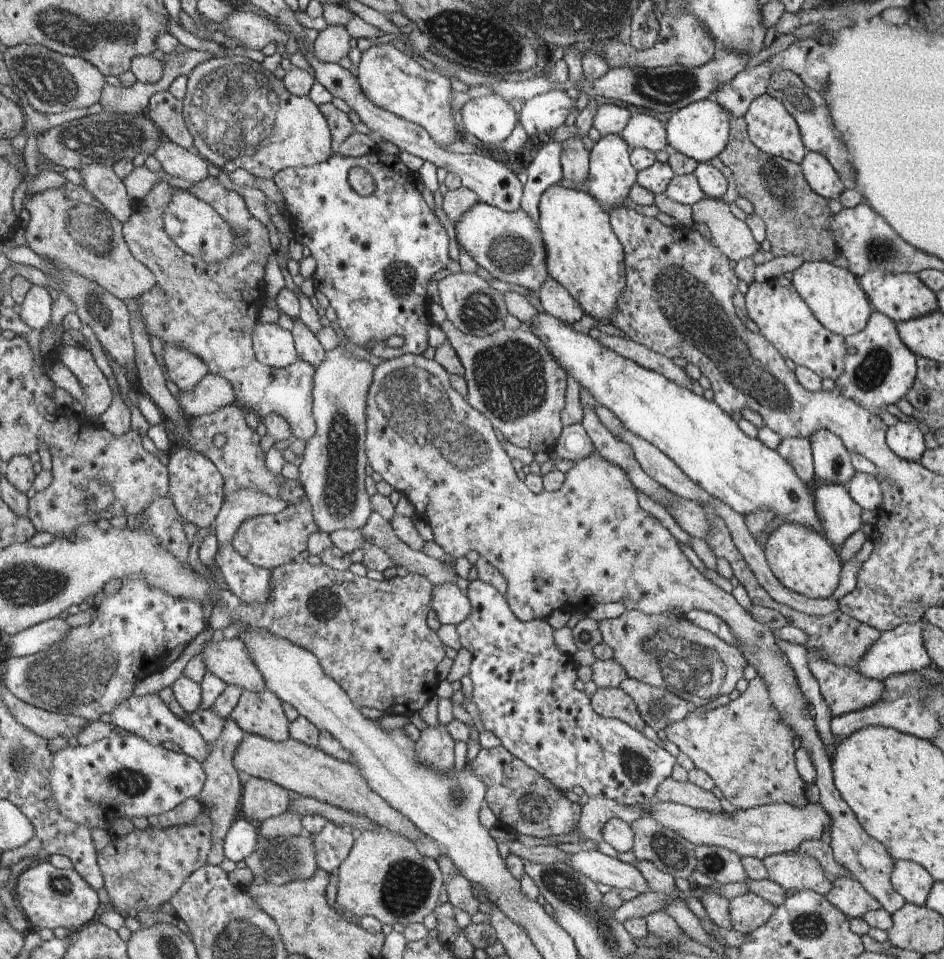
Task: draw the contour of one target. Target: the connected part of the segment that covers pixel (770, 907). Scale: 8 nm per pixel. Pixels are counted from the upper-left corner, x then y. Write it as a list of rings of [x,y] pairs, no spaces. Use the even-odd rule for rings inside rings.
[[[752,891],[729,901],[734,930],[745,934],[755,931],[774,914],[776,906]]]

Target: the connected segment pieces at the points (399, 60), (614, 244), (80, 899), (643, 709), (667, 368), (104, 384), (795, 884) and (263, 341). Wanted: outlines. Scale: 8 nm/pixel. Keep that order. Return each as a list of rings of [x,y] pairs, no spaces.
[[[388,43],[372,45],[365,50],[357,67],[357,79],[363,93],[375,105],[425,128],[442,148],[460,139],[450,107],[454,90],[449,78],[424,69],[416,60]]]
[[[549,186],[539,200],[538,227],[542,232],[543,243],[547,251],[547,269],[550,278],[557,280],[579,302],[584,312],[597,316],[607,323],[608,318],[618,310],[618,300],[626,288],[626,250],[623,243],[610,228],[611,216],[604,212],[602,205],[590,194],[559,186]]]
[[[48,859],[32,864],[19,876],[16,901],[26,914],[31,928],[49,927],[54,930],[60,926],[66,928],[69,933],[88,924],[96,916],[100,904],[98,894],[90,888],[87,881],[80,878],[79,872],[73,868],[56,868]]]
[[[630,676],[619,687],[635,700],[646,724],[655,730],[668,728],[676,721],[684,720],[694,709],[693,704],[684,700],[683,696],[678,696],[676,691],[656,687]]]
[[[602,334],[600,342],[608,344],[608,348],[616,348],[616,352],[620,352],[620,356],[628,357],[630,360],[636,361],[636,364],[643,365],[644,368],[663,374],[682,387],[691,387],[692,379],[688,377],[682,367],[677,366],[672,363],[672,359],[657,353],[642,343],[634,342],[632,339],[626,338],[626,336],[617,337],[608,336],[608,334]]]
[[[60,341],[53,347],[53,350],[79,380],[82,386],[87,388],[84,396],[84,412],[87,417],[98,417],[111,405],[114,395],[112,388],[98,364],[94,362],[94,356],[84,350],[84,347],[70,346]]]
[[[788,851],[763,858],[767,878],[786,890],[810,889],[826,895],[833,887],[824,869],[813,856]]]
[[[258,323],[253,330],[253,343],[255,357],[270,368],[286,368],[298,361],[292,333],[274,323]]]

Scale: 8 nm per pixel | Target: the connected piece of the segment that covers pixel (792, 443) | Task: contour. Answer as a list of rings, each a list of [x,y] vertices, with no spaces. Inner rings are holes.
[[[786,437],[777,447],[780,456],[785,457],[802,479],[802,482],[810,482],[815,475],[811,442],[804,437]]]

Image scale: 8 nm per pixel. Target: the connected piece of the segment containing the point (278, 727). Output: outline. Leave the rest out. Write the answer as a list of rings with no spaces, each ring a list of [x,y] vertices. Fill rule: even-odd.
[[[267,688],[260,692],[244,690],[230,717],[246,734],[260,735],[276,742],[288,740],[291,735],[288,734],[288,718],[282,710],[280,697]]]

